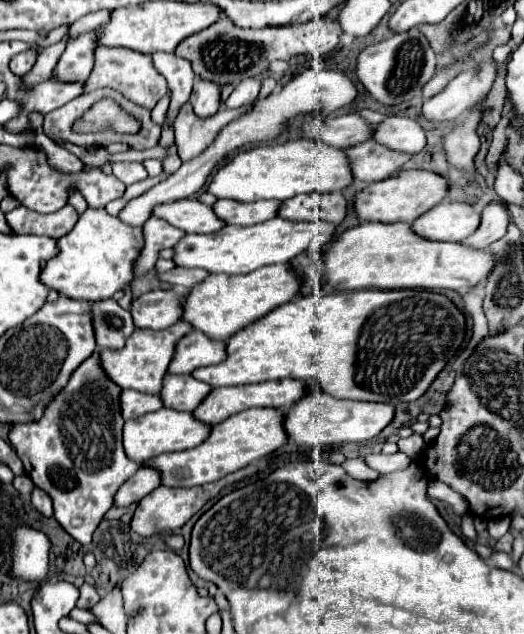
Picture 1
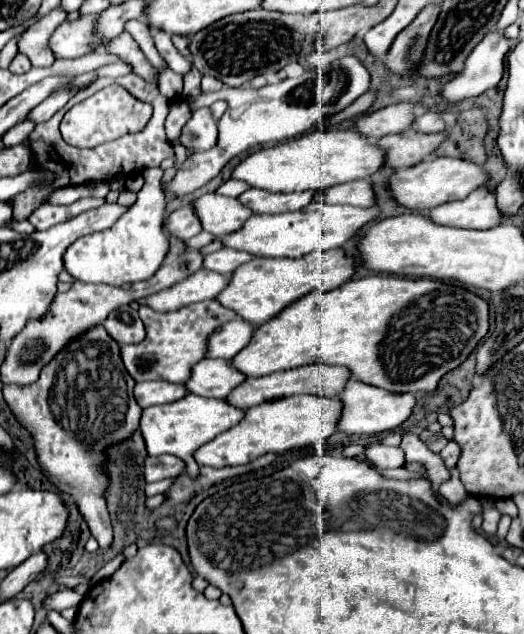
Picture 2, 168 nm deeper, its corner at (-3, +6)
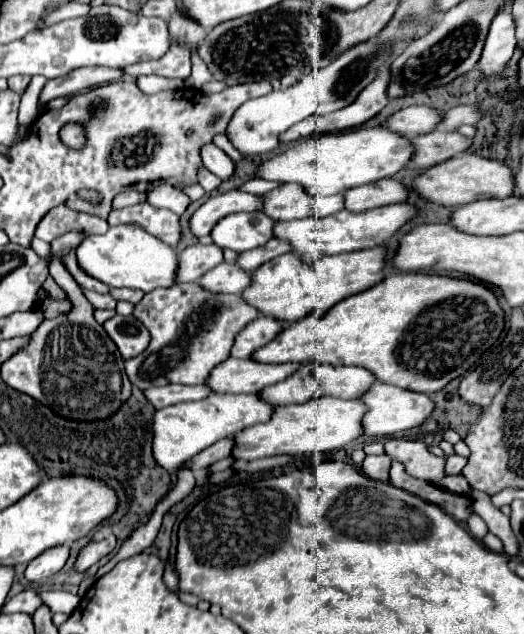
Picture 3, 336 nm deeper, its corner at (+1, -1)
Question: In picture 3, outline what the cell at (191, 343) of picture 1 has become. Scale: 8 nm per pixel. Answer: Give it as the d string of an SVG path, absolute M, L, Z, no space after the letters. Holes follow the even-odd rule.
M259 316L249 326L245 326L245 330L239 332L239 336L235 338L231 356L233 358L251 358L251 354L255 350L269 344L281 330L283 330L283 324L279 324L275 318Z

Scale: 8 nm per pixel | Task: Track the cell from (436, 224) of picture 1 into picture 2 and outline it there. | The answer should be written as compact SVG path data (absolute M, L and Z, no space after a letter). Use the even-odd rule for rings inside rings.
M479 187L461 201L449 201L435 207L429 213L429 219L437 225L459 229L491 229L503 221L501 213L497 211L495 193L485 187Z

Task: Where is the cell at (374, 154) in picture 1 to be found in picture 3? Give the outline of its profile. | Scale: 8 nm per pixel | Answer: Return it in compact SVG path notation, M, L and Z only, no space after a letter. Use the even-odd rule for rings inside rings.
M433 130L429 134L417 136L411 142L415 146L411 164L419 168L431 168L439 162L445 162L469 150L469 146L473 144L471 138L465 138L459 132L441 132L441 130Z

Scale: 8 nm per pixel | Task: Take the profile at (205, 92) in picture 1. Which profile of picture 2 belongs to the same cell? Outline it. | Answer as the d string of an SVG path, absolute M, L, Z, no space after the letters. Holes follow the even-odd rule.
M209 107L193 109L191 119L185 123L177 143L193 151L211 149L217 143L217 125Z

